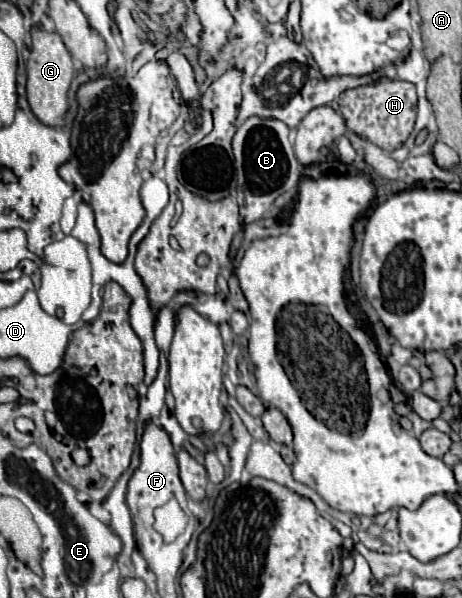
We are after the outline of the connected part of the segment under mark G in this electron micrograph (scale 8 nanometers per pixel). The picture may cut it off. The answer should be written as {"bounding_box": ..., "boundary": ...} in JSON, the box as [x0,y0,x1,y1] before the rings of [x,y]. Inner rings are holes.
{"bounding_box":[27,25,75,127],"boundary":[[[35,25],[31,29],[31,39],[33,39],[31,53],[27,59],[27,101],[39,121],[43,121],[45,125],[59,127],[63,123],[63,115],[69,109],[67,91],[69,91],[71,79],[75,75],[71,55],[67,53],[59,33],[49,33],[43,27]]]}

